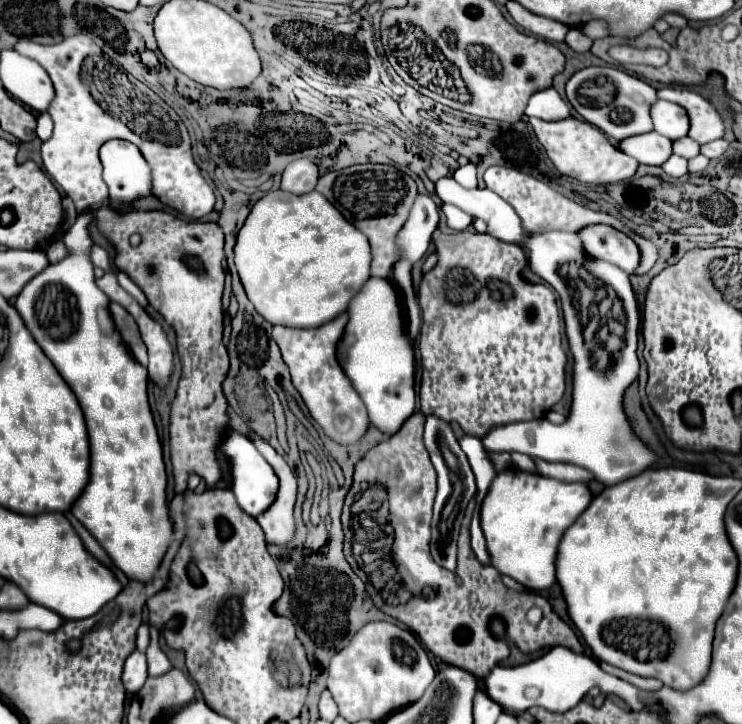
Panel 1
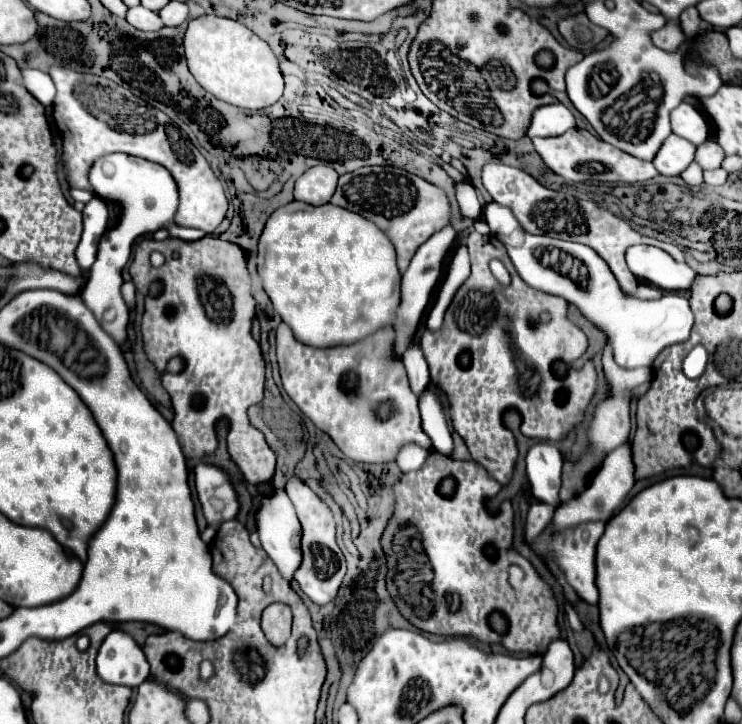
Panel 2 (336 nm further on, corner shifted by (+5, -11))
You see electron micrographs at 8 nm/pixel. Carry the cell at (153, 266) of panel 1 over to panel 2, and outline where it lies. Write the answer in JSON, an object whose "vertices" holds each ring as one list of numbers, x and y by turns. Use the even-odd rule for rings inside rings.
{"vertices":[[203,237,191,243,179,239,143,239,135,249,129,273,141,293,147,293,153,281,163,283,161,295,145,299,141,335,145,355,161,373,161,385,171,395,175,411,173,427,185,455,199,457,213,453,217,449,215,425,219,419,227,419,227,447,245,479,251,485,271,481,275,475,275,453,247,417,247,409,263,399,265,359,259,343,251,337,255,299,251,295,245,251,219,237],[153,251,165,255,163,267,149,263],[173,357,181,357,185,363,179,373,165,371],[197,397,201,399,199,405,193,403]]}

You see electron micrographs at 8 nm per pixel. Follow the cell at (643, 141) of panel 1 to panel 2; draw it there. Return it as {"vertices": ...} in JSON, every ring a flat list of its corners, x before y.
{"vertices":[[669,135,653,163,661,175,679,175,689,167,689,163,693,163,695,151,697,147,687,139]]}

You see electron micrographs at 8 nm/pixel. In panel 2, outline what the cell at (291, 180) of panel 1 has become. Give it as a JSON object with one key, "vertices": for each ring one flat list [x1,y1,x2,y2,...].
{"vertices":[[329,165,307,169,295,183,295,199,309,205,325,205,337,187,337,171]]}

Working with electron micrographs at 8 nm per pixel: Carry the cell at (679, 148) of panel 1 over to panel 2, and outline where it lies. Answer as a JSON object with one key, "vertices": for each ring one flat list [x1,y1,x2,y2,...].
{"vertices":[[709,139,705,143,701,143,697,147,697,153,695,153,695,161,703,167,703,169,717,169,721,167,725,159,725,151,719,143,715,143,715,139]]}

